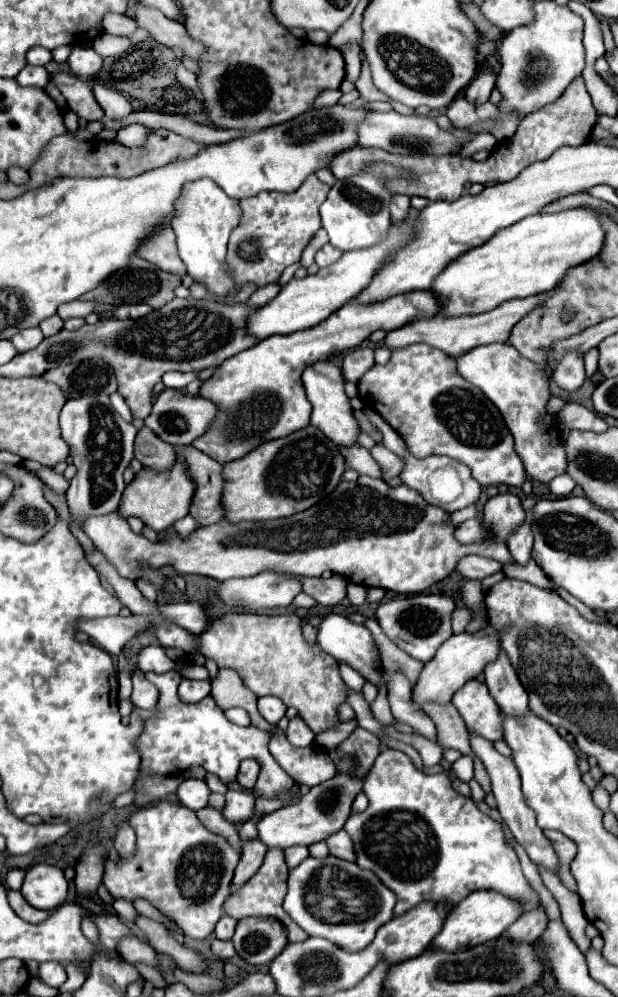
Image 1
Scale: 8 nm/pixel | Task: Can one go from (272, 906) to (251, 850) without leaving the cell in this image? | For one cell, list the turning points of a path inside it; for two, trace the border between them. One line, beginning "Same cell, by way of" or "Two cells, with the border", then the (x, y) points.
Two cells, with the border (231, 894), (234, 894), (254, 873), (258, 872), (269, 848)

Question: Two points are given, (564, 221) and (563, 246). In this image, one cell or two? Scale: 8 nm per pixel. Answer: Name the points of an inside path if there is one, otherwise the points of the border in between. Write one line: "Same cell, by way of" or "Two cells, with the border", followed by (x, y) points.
Same cell, by way of (562, 234)

